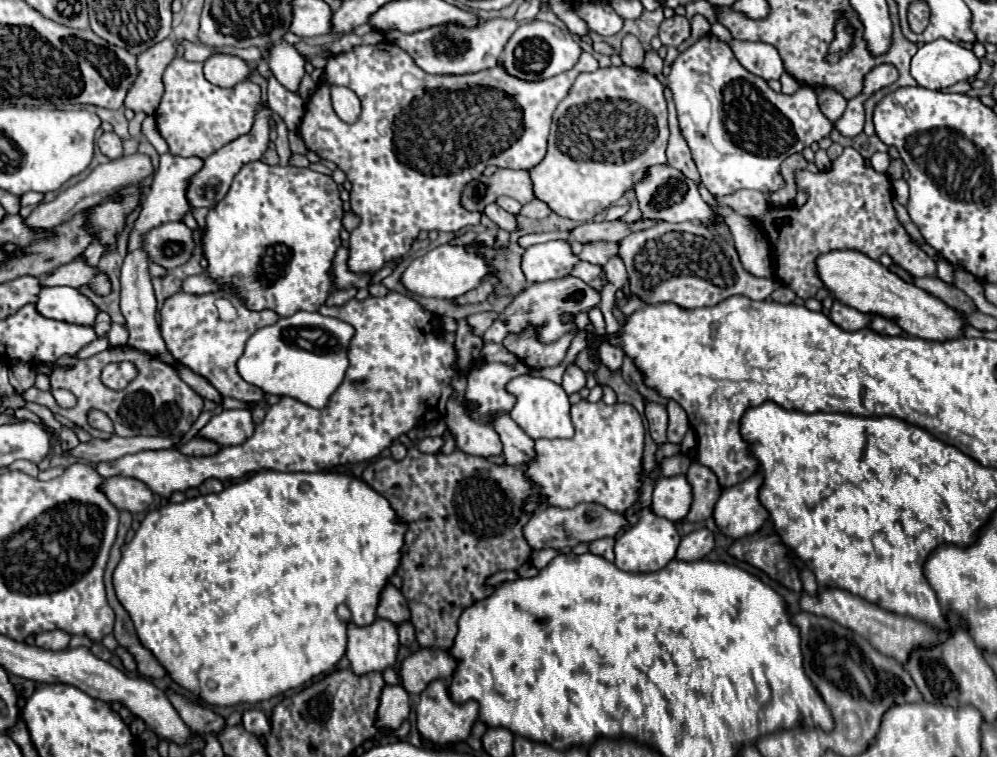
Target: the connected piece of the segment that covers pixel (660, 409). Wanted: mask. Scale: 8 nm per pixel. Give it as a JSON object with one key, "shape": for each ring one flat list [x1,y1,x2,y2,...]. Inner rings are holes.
{"shape":[[646,403,646,419,650,423,650,435,652,439,662,445,666,443,666,423,668,423,668,415,666,415,666,407,658,405,658,403]]}

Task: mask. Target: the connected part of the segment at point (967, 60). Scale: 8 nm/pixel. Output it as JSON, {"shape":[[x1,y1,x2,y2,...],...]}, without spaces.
{"shape":[[938,39,918,47,910,63,910,75,920,87,944,89,974,77,980,69,978,57,952,41]]}

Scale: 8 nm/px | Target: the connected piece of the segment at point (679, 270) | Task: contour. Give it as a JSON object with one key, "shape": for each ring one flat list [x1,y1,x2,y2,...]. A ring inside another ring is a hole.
{"shape":[[658,221,650,229,642,229,642,233,630,233,630,237,626,237,626,241,622,241,618,255,622,257,626,271,628,271,628,293,646,305,676,303,682,309,698,309,698,307,718,305,720,301,724,301,732,295,744,295,754,301,764,301,780,285,774,277,760,279,760,277,750,275,738,259,734,241,716,235,712,229,708,229,702,223]]}

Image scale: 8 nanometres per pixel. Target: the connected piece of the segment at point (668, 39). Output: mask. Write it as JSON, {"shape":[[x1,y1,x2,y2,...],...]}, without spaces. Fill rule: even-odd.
{"shape":[[674,15,672,19,664,19,658,37,666,47,678,47,682,41,690,37,690,21,680,15]]}

